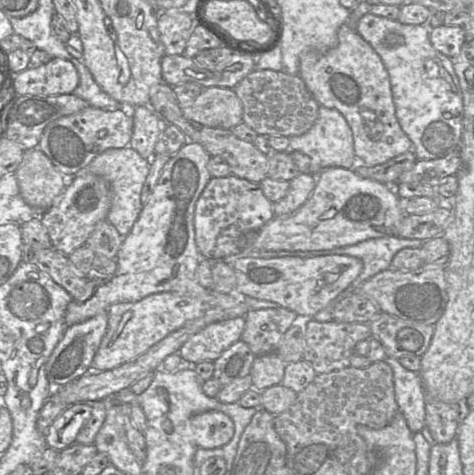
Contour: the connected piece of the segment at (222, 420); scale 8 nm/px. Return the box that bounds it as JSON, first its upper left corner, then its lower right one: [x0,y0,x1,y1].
[191,410,234,449]

